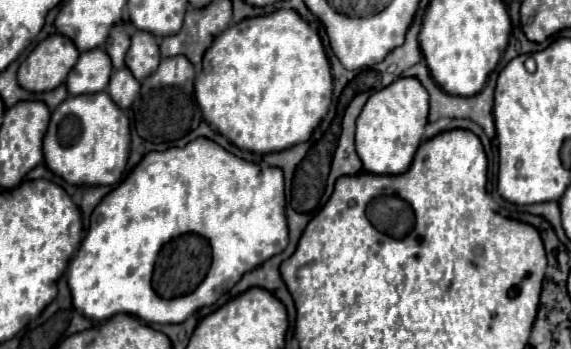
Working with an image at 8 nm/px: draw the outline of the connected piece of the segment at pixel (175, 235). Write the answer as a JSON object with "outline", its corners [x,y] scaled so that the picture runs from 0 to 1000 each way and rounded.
{"outline":[[[345,395],[320,424],[254,441],[159,619],[166,636],[121,756],[128,871],[159,917],[219,894],[261,928],[313,928],[349,883],[370,877],[429,779],[496,722],[506,693],[492,481],[415,453],[366,395]]]}

